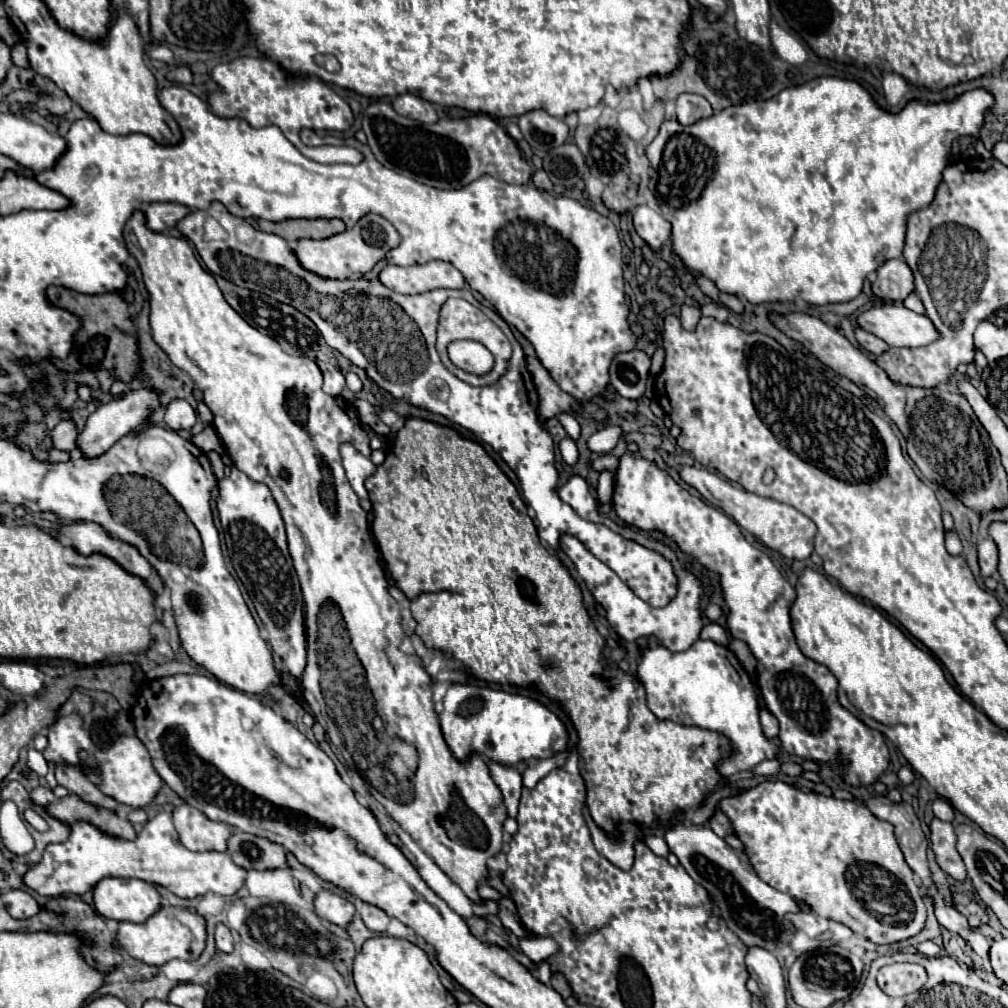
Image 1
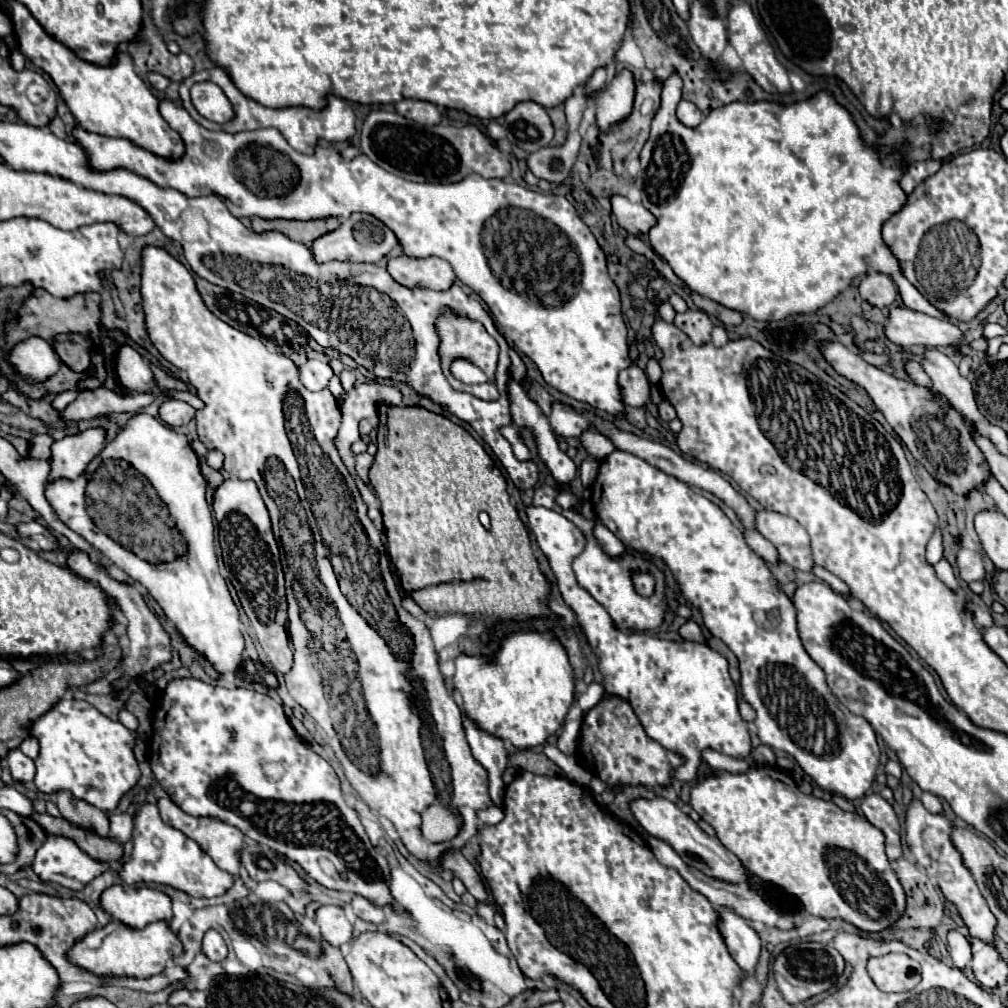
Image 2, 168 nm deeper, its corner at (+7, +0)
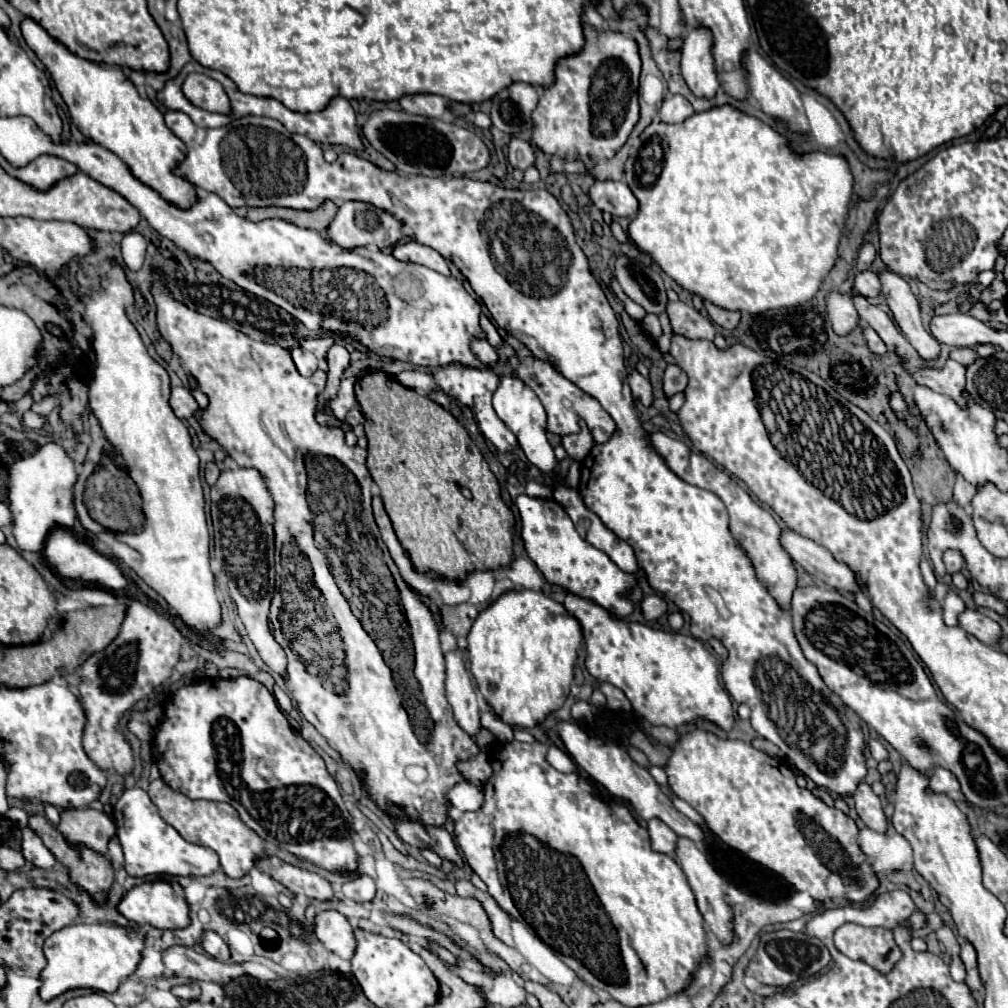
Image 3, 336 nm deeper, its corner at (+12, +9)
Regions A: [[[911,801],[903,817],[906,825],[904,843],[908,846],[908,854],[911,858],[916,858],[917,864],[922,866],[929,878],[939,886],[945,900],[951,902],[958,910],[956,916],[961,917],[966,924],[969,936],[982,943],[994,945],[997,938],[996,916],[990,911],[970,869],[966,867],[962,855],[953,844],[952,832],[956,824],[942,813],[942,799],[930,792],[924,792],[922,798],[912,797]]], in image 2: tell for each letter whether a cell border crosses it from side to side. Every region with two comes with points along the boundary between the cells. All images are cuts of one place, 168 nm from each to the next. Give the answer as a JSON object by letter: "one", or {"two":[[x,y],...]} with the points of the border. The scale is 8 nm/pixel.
{"A":{"two":[[920,798],[921,803],[927,809],[934,813],[941,813]]}}

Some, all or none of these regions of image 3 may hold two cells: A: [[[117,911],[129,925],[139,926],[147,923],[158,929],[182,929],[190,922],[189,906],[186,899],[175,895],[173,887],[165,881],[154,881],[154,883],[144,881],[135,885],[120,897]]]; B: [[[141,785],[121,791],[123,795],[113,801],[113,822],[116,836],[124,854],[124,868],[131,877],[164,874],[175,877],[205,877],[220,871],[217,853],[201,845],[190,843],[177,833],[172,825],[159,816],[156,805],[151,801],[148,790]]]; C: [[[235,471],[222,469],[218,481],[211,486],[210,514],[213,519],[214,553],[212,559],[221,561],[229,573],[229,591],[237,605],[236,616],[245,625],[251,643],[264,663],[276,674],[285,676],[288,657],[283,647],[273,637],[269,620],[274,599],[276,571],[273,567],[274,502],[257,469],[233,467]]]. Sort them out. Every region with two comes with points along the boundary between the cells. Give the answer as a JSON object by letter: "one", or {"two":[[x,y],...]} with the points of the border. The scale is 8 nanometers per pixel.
{"A":"one","B":"one","C":"one"}

